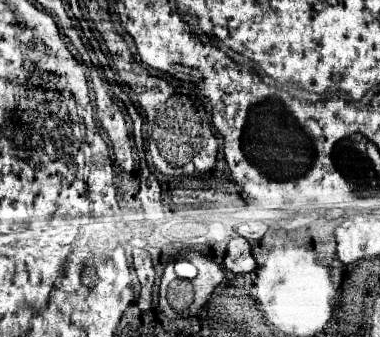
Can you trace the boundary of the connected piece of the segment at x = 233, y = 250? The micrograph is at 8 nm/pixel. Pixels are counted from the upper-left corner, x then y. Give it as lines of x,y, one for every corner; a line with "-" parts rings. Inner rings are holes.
234,237
228,243
228,251
224,255
224,267
232,273
248,273
254,271
256,261
252,257
250,243
244,237

